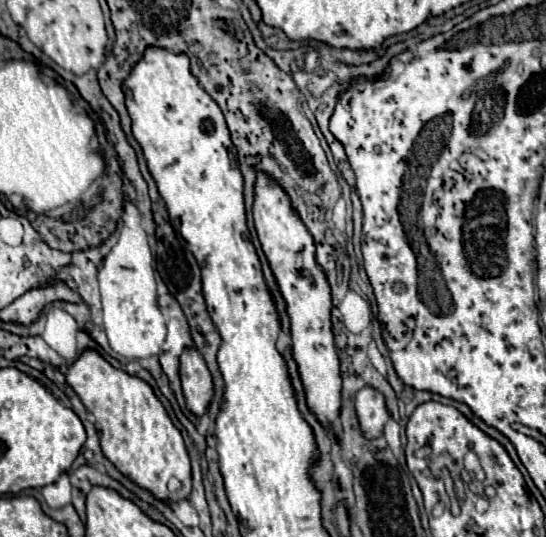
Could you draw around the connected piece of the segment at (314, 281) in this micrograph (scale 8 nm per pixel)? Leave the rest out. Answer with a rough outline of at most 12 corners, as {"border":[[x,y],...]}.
{"border":[[258,172],[254,224],[288,304],[306,402],[338,424],[332,296],[286,190]]}

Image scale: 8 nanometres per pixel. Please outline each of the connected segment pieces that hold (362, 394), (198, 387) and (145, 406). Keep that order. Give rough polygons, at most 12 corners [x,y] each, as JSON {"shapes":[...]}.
{"shapes":[[[372,386],[356,394],[362,434],[382,436],[390,418],[384,394]],[[184,348],[180,378],[188,410],[202,416],[212,376],[196,348]],[[84,350],[66,382],[102,452],[160,500],[192,478],[184,438],[148,382]]]}

